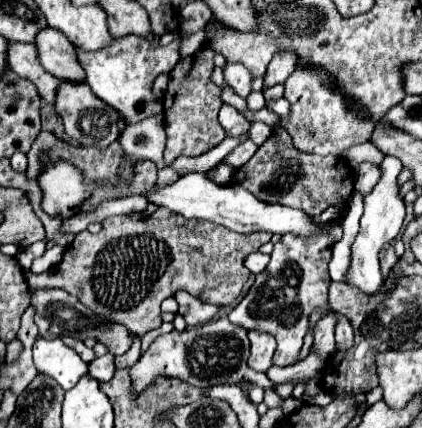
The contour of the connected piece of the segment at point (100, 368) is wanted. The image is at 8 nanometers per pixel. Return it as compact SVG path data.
M111 353L97 357L88 366L89 374L98 381L109 382L116 370L114 358Z

